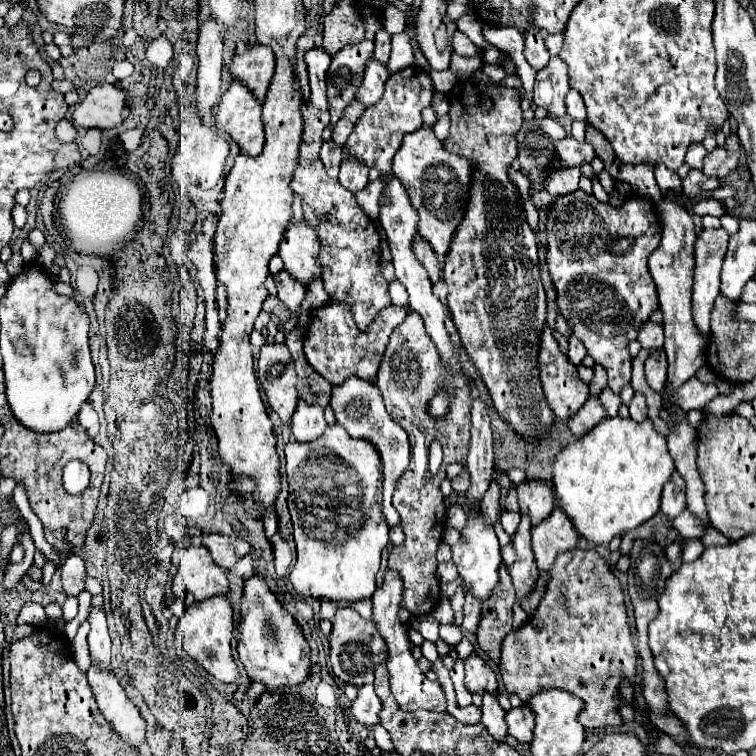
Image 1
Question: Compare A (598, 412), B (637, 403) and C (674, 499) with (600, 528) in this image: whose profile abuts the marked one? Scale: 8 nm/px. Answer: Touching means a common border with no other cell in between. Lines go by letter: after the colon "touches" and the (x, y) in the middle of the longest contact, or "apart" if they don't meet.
A: touches (592, 428)
B: touches (637, 422)
C: touches (662, 490)

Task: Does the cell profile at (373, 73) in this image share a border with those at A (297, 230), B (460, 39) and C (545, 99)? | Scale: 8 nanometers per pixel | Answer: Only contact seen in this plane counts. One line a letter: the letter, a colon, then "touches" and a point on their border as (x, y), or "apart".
A: apart
B: apart
C: apart

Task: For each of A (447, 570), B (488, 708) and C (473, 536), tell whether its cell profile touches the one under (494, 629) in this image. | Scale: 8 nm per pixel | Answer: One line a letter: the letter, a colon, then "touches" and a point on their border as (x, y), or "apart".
A: apart
B: apart
C: touches (496, 586)

